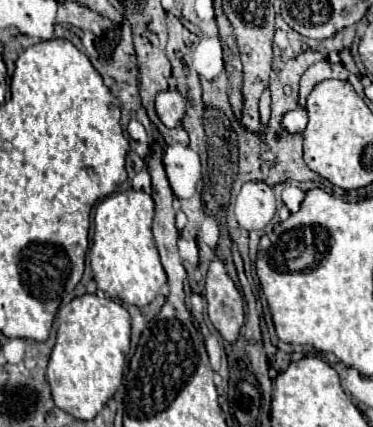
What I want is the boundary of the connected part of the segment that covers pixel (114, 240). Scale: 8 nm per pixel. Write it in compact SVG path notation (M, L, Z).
M136 189L112 193L102 199L94 215L94 243L90 249L92 275L108 297L120 299L128 305L144 307L166 283L166 273L162 269L158 249L152 237L154 219L154 199Z

